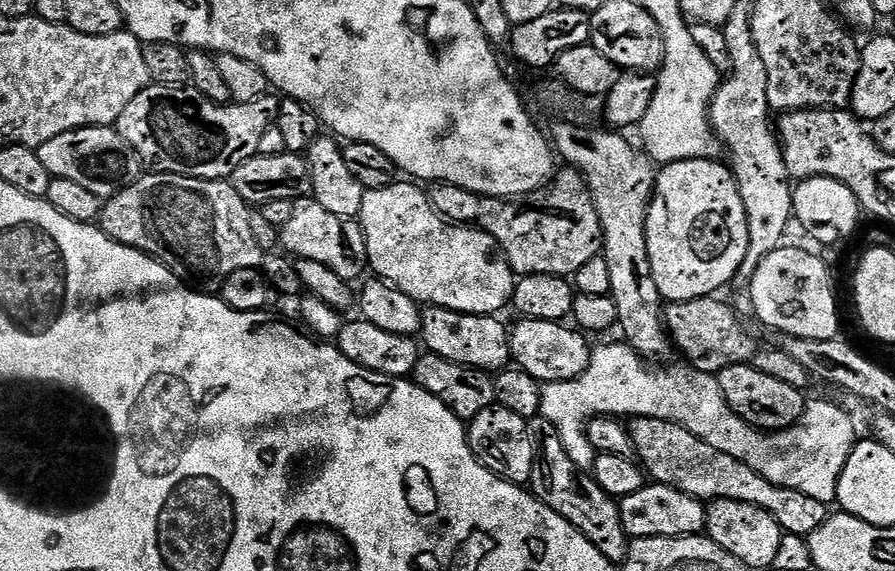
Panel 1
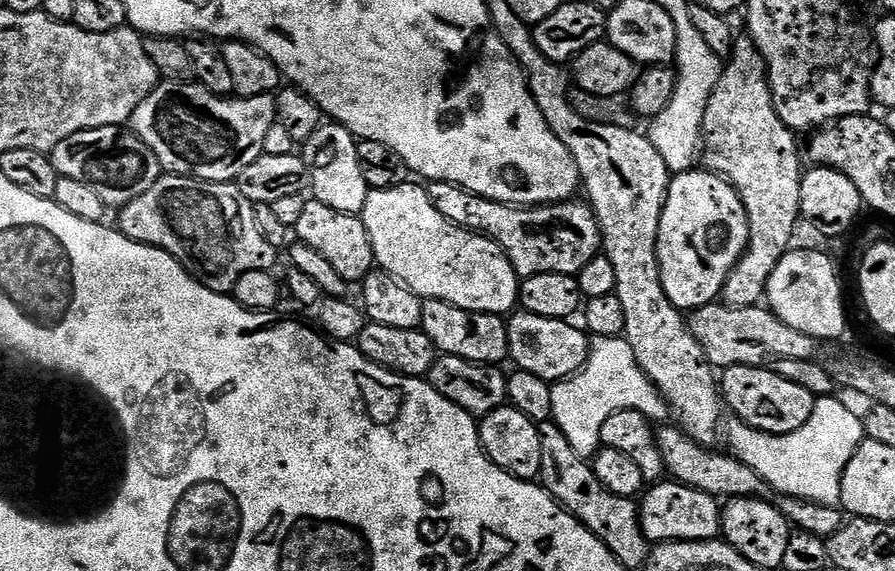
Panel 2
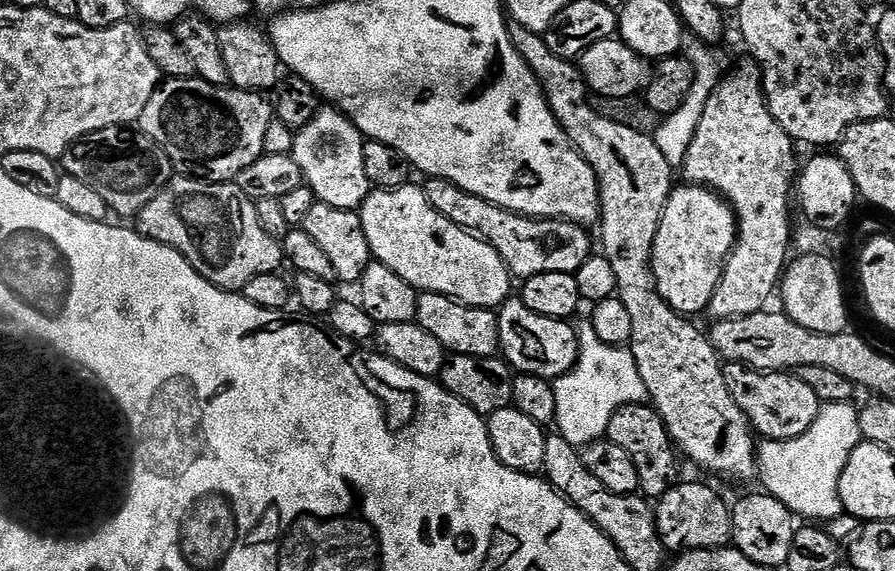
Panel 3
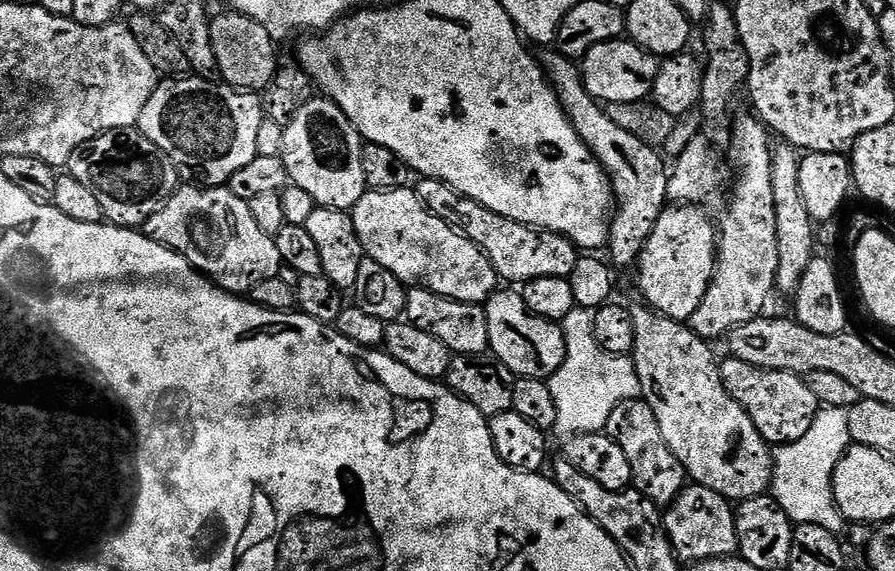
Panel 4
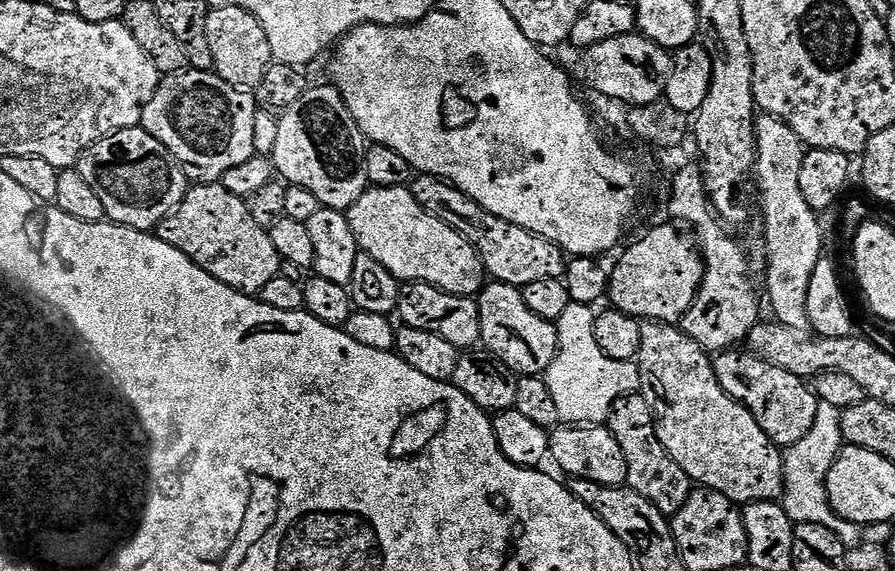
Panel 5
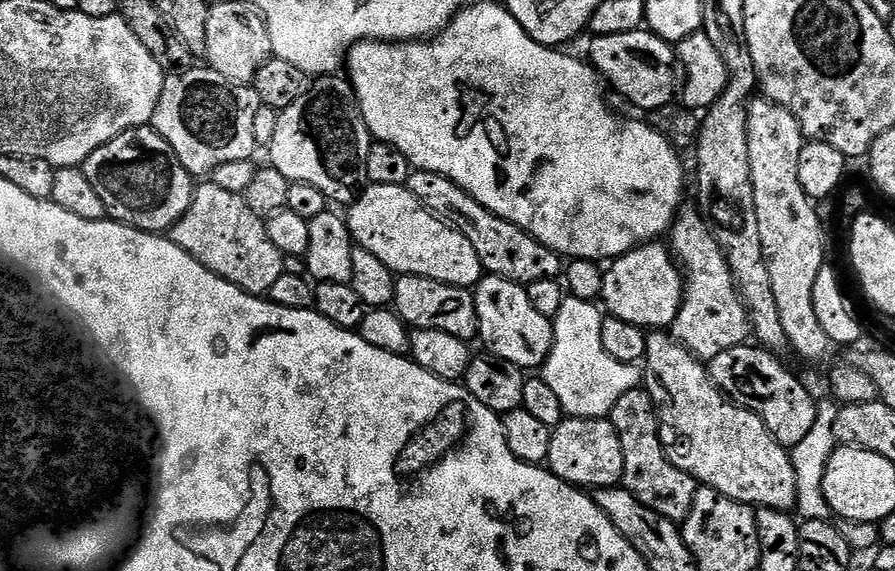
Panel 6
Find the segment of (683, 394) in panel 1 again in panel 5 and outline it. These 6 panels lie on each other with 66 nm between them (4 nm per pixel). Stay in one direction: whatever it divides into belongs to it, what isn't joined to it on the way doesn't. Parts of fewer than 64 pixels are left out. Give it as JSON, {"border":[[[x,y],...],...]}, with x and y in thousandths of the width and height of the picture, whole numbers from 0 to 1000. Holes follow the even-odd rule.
{"border":[[[638,532],[626,560],[620,562],[623,613],[619,634],[608,653],[610,676],[623,709],[627,737],[635,746],[674,744],[684,722],[686,704],[716,685],[715,648],[705,630],[687,630],[673,620],[668,592],[664,592],[667,548],[655,532]],[[916,709],[914,725],[909,732],[909,746],[905,746],[905,760],[896,767],[891,778],[884,779],[875,793],[876,800],[876,865],[874,881],[880,895],[880,905],[889,918],[913,918],[923,921],[941,942],[941,949],[950,963],[962,958],[962,919],[949,918],[934,902],[927,886],[927,872],[923,858],[923,837],[927,830],[927,816],[932,816],[934,799],[941,783],[939,760],[940,716],[932,711]]]}

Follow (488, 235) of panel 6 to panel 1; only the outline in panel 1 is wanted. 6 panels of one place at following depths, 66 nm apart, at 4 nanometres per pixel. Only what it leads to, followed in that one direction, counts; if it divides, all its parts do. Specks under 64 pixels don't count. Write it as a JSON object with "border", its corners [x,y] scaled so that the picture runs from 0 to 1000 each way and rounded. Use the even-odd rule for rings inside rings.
{"border":[[[627,299],[616,320],[591,343],[536,343],[506,322],[484,320],[480,349],[497,385],[546,406],[572,461],[573,478],[581,483],[619,480],[639,487],[646,473],[650,473],[650,466],[655,466],[655,459],[672,447],[675,398],[670,392],[670,375],[657,317],[647,299],[634,299]]]}

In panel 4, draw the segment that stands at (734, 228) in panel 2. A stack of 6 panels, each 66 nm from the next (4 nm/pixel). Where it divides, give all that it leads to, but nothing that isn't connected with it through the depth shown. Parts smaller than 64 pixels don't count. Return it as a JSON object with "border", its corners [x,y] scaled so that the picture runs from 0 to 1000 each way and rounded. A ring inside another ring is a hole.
{"border":[[[777,357],[743,363],[713,457],[718,531],[751,560],[772,562],[800,476],[802,399],[787,371]]]}

